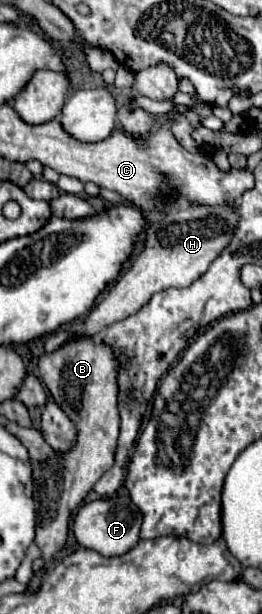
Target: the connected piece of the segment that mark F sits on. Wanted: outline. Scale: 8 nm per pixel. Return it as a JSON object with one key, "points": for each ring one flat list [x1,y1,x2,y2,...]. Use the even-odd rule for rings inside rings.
{"points":[[120,494,114,498,102,498,80,506,80,510,74,516,72,530,80,546,96,550,102,556,120,556,138,544,140,524,142,524,142,514,138,512,138,508,134,508,132,500,126,494]]}

